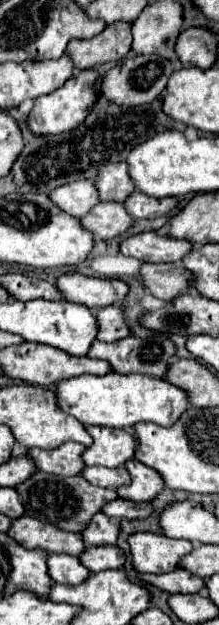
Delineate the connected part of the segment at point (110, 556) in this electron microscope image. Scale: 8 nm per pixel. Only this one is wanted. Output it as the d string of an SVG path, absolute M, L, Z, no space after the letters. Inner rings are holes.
M102 545L102 547L88 547L82 555L80 561L92 571L106 571L106 569L120 569L124 567L124 553L116 545Z

